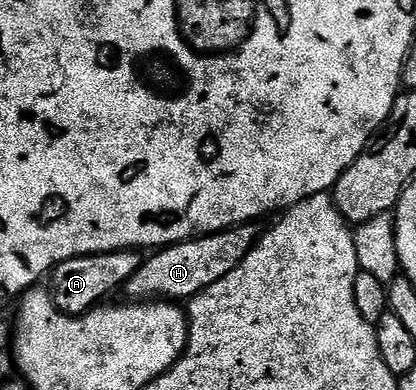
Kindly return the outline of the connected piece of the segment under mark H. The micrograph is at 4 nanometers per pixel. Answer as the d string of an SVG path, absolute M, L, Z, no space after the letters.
M251 223L241 227L231 227L228 231L219 231L213 235L202 235L199 239L187 239L181 243L172 243L161 247L145 258L144 264L125 283L122 291L132 301L187 301L193 299L202 289L222 281L230 269L234 269L250 253L257 241L258 231Z

